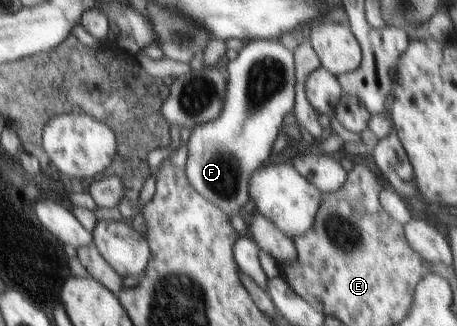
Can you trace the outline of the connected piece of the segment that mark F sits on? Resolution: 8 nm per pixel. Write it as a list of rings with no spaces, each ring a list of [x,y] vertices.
[[[278,40],[245,42],[237,58],[228,61],[226,72],[227,93],[219,115],[214,120],[195,126],[187,141],[187,162],[185,170],[190,184],[210,202],[217,204],[224,212],[238,213],[248,202],[248,182],[260,166],[270,158],[274,140],[280,132],[284,116],[294,108],[294,58],[288,48],[280,48]]]

